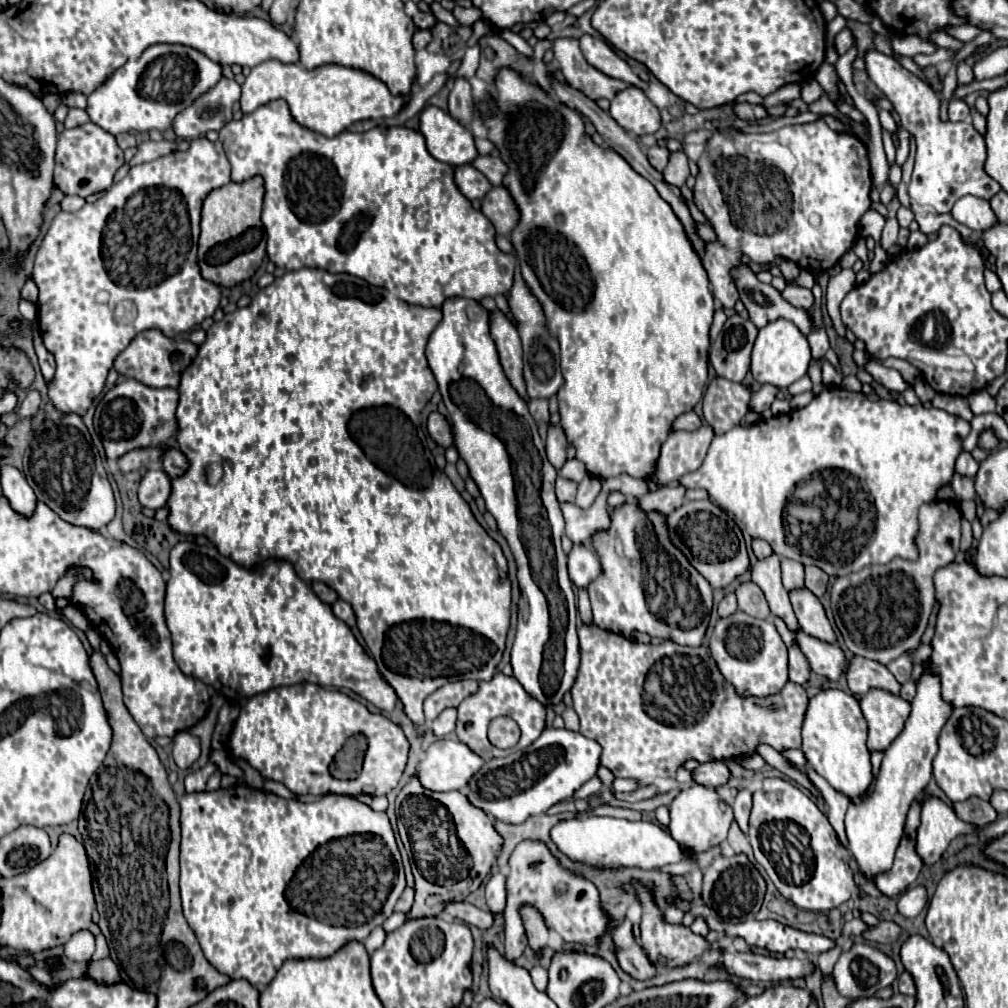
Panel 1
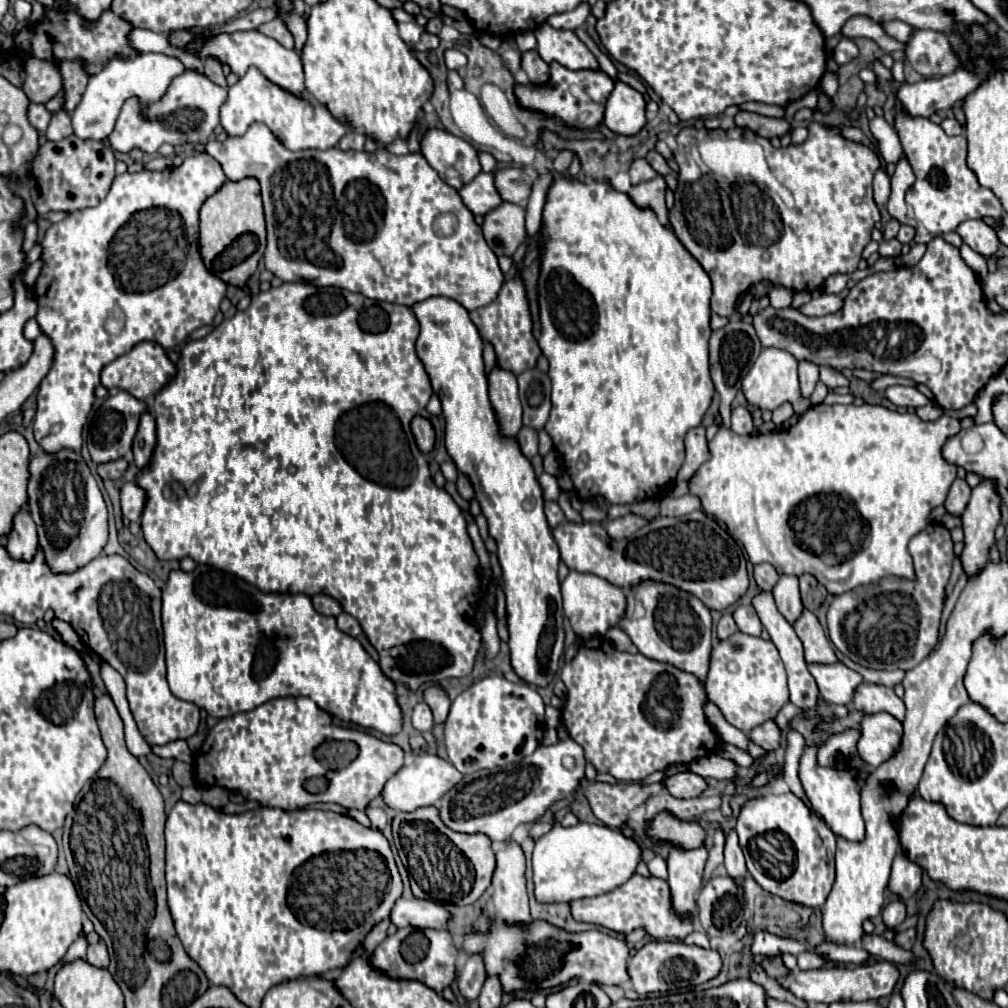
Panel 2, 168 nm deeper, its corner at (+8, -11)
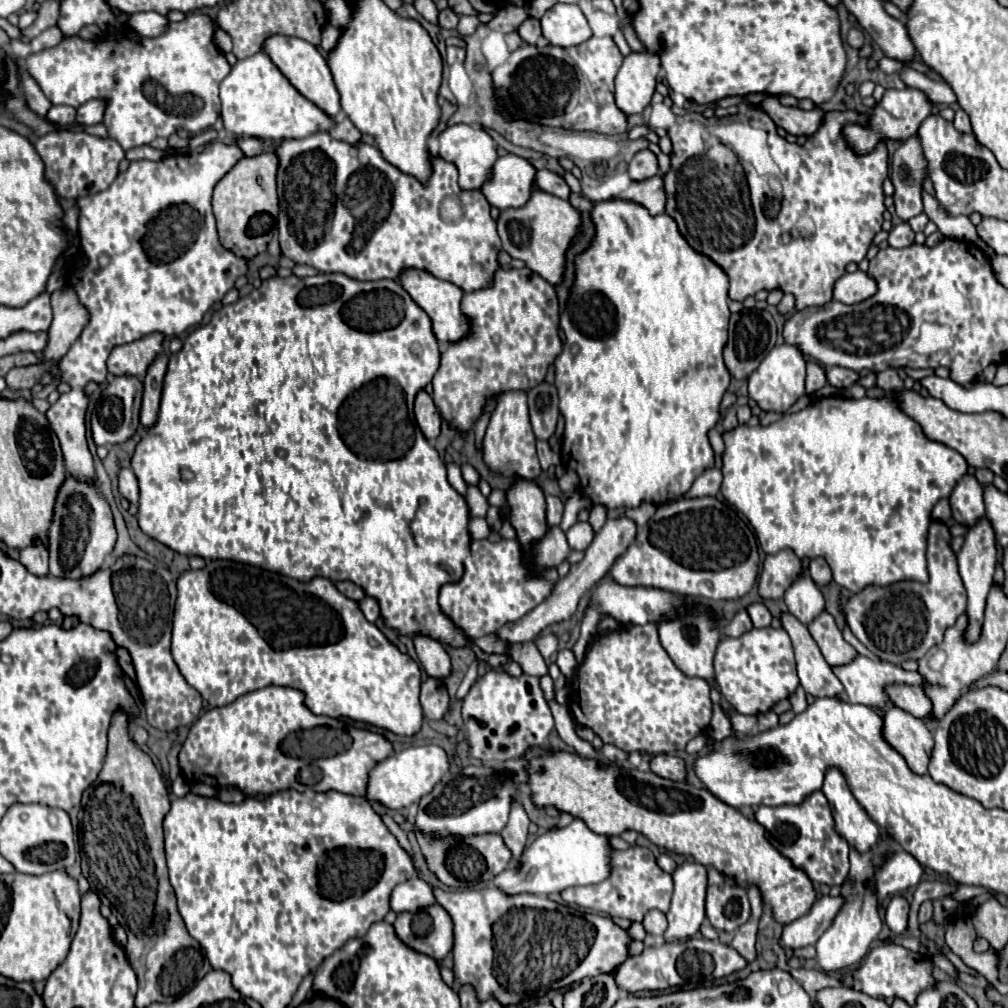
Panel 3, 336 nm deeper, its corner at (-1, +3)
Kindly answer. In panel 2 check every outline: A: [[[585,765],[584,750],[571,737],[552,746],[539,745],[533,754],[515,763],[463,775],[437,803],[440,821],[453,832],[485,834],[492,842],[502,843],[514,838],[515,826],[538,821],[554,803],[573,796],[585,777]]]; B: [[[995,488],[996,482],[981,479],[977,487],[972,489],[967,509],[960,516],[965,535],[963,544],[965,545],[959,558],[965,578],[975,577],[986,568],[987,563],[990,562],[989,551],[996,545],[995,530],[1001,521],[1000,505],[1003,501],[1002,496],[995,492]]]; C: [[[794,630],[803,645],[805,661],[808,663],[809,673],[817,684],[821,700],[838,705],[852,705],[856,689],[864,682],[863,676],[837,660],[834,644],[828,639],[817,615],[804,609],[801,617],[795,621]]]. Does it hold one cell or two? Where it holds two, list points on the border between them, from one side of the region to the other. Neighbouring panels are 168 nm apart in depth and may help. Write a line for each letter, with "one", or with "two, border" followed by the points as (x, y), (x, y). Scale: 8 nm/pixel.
A: one
B: one
C: two, border (837, 661), (826, 664), (808, 664)

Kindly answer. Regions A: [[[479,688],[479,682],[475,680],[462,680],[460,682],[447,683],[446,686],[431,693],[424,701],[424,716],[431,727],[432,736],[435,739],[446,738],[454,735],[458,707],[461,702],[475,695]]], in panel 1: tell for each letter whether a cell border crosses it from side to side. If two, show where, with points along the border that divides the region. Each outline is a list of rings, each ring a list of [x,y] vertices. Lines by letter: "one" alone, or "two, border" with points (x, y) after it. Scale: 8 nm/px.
A: two, border (456, 710), (453, 707), (446, 708), (427, 723)

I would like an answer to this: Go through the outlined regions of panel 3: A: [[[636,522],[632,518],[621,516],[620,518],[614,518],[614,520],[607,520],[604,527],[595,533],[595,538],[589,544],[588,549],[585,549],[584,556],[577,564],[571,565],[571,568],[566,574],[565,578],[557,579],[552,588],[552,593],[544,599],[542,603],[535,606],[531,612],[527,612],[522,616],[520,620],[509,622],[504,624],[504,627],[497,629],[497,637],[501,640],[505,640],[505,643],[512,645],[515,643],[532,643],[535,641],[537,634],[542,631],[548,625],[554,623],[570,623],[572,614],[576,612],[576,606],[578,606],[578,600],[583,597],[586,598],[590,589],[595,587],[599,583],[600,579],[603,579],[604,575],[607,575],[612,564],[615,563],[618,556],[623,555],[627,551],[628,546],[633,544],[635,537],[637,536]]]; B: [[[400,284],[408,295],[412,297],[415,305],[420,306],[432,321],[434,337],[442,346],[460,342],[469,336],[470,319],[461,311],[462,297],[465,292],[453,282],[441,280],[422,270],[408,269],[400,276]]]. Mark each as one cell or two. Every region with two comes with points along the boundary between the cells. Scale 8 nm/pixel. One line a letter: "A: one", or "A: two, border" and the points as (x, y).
A: one
B: one

